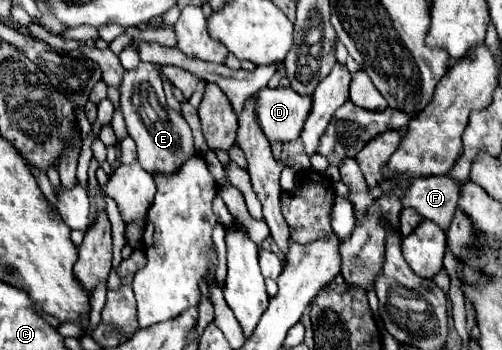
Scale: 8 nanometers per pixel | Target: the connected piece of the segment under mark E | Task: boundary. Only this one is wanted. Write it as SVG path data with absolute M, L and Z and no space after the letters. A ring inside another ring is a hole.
M140 63L138 69L124 73L122 87L120 87L120 107L122 107L124 119L126 119L128 135L138 145L140 165L148 173L150 173L150 169L154 169L154 173L150 173L150 175L168 177L168 175L176 173L184 165L184 161L188 161L190 157L196 155L190 125L178 111L174 111L166 103L160 75L150 63Z

